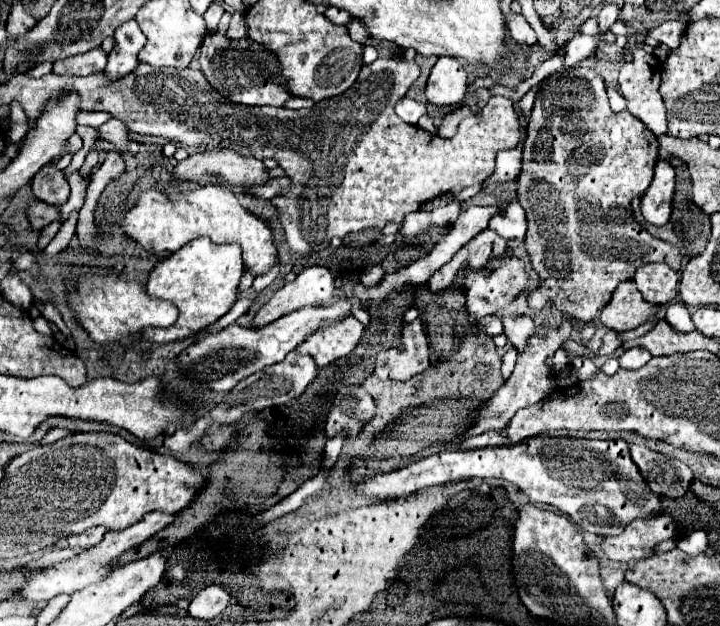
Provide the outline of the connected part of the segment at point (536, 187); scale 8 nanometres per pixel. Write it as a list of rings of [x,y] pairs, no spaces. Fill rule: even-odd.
[[[561,67],[559,71],[551,73],[547,79],[541,81],[535,105],[533,105],[531,115],[529,115],[527,139],[525,139],[525,147],[523,147],[523,169],[521,169],[521,175],[517,177],[517,201],[525,209],[527,225],[529,225],[525,245],[527,245],[529,259],[531,259],[531,263],[537,269],[539,279],[541,279],[539,287],[529,293],[529,307],[531,309],[539,311],[539,309],[543,309],[543,305],[547,301],[555,301],[555,305],[569,319],[573,319],[573,321],[591,321],[597,315],[597,311],[609,303],[609,299],[611,299],[613,291],[617,289],[617,285],[621,281],[633,279],[633,273],[641,265],[651,263],[651,261],[663,261],[671,269],[679,271],[679,267],[681,267],[679,249],[675,245],[671,245],[671,243],[665,243],[665,241],[649,235],[645,229],[641,229],[641,225],[631,215],[631,199],[637,197],[637,193],[647,191],[647,187],[651,183],[651,177],[653,177],[655,163],[657,163],[657,137],[637,117],[633,117],[629,111],[623,111],[623,113],[613,113],[611,111],[607,91],[605,91],[605,81],[597,71],[591,71],[591,69],[585,69],[585,67]]]

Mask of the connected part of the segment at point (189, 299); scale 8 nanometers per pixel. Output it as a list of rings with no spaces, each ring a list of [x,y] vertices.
[[[207,237],[193,239],[177,253],[163,257],[149,271],[145,291],[149,297],[167,299],[179,309],[179,317],[171,327],[149,327],[141,331],[143,341],[171,343],[191,337],[209,323],[223,317],[237,299],[237,285],[243,275],[239,245],[213,245]]]

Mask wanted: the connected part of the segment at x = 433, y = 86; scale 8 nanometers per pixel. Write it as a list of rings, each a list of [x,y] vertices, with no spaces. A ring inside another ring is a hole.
[[[439,57],[427,79],[425,97],[435,107],[459,103],[467,89],[467,71],[459,59]]]

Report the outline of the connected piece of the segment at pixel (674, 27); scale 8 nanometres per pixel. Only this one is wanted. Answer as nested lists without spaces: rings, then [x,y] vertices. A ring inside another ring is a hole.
[[[663,21],[659,27],[646,30],[645,35],[659,39],[663,45],[667,45],[675,51],[679,47],[679,41],[681,41],[681,35],[683,35],[685,27],[687,27],[685,21]]]

